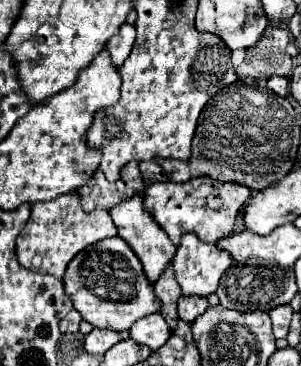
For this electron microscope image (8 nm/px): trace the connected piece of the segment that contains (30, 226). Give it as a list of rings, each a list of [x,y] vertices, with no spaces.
[[[78,193],[60,195],[60,199],[32,205],[30,219],[16,239],[16,255],[22,267],[62,279],[66,265],[72,261],[76,253],[90,247],[92,243],[98,243],[114,235],[116,235],[116,227],[104,209],[96,209],[94,213],[84,213],[80,211]]]

